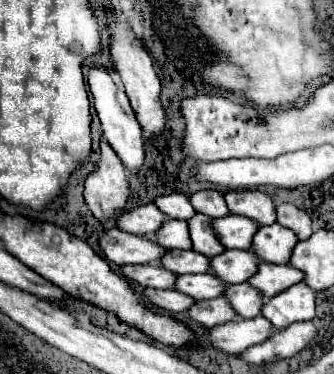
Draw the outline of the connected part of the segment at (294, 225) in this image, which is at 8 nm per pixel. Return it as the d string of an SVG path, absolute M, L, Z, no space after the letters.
M282 203L276 207L276 213L278 213L278 223L292 229L298 235L298 239L308 239L312 235L312 221L306 215L306 211L298 209L296 205Z

